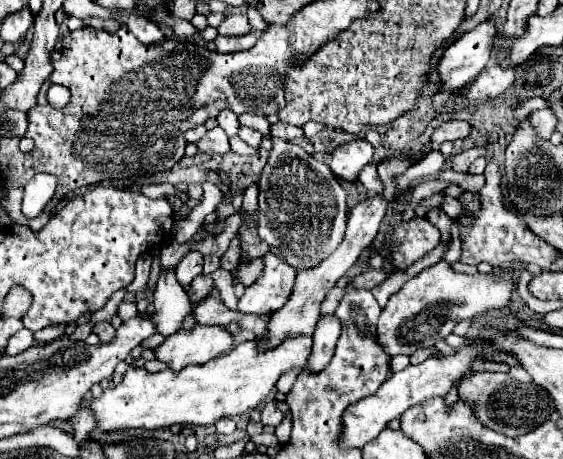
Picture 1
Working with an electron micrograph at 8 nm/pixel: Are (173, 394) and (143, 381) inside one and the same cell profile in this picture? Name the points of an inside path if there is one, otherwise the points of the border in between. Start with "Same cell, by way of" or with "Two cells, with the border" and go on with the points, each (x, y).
Same cell, by way of (161, 402)

